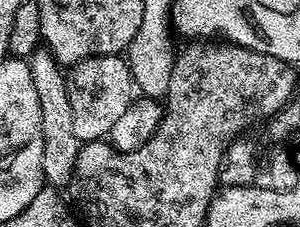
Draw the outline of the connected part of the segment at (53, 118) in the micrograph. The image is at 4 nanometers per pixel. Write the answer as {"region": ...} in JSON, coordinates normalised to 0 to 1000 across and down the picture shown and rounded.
{"region":[[[133,203],[100,247],[110,379],[123,379],[123,432],[137,449],[137,564],[143,573],[143,784],[173,828],[220,833],[240,806],[250,718],[270,626],[243,590],[243,480],[230,467],[230,396],[213,304],[160,229]]]}

